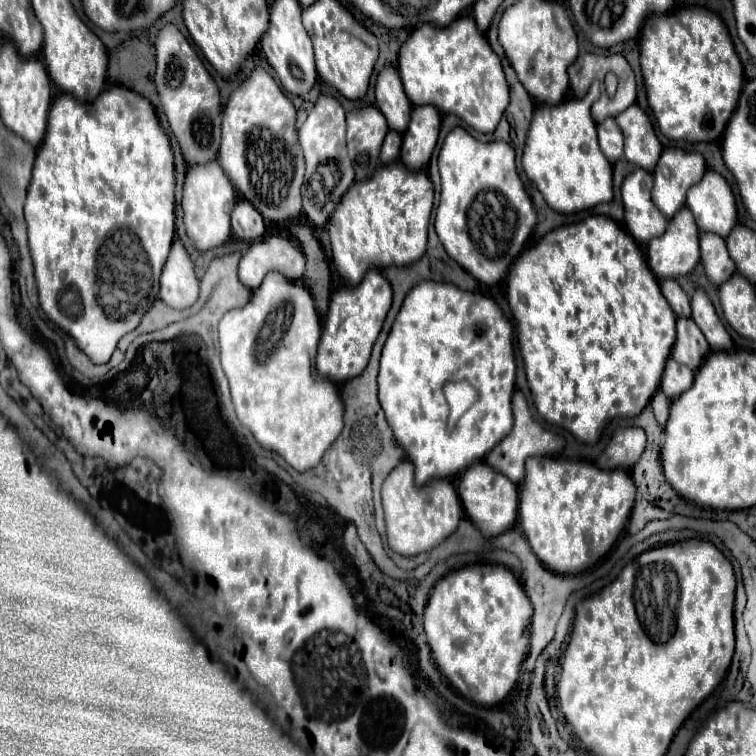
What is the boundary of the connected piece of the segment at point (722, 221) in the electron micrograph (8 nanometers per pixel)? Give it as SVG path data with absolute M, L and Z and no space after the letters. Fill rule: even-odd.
M706 171L704 179L688 189L686 207L692 211L702 233L726 237L736 225L736 201L726 179L716 171Z

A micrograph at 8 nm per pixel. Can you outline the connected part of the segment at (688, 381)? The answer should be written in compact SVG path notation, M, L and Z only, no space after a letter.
M668 359L660 389L664 391L664 395L668 395L668 399L676 399L692 385L692 379L694 379L694 373L688 367L676 363L674 359Z

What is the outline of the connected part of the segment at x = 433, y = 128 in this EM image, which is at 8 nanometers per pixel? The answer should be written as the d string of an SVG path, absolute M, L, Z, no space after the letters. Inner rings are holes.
M414 107L408 129L404 131L400 159L410 171L428 165L440 131L440 113L436 107Z

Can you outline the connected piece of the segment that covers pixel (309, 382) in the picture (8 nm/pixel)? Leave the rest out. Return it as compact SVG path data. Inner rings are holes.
M276 273L266 275L246 307L232 309L220 319L218 333L222 369L230 383L238 421L252 431L264 449L276 451L292 469L300 473L314 469L326 449L342 433L344 407L338 387L328 379L320 379L314 369L320 319L312 305L310 291L296 283L284 283ZM280 307L292 307L288 327L284 327L280 335L270 327L268 337L268 331L264 331L268 319L272 319Z

